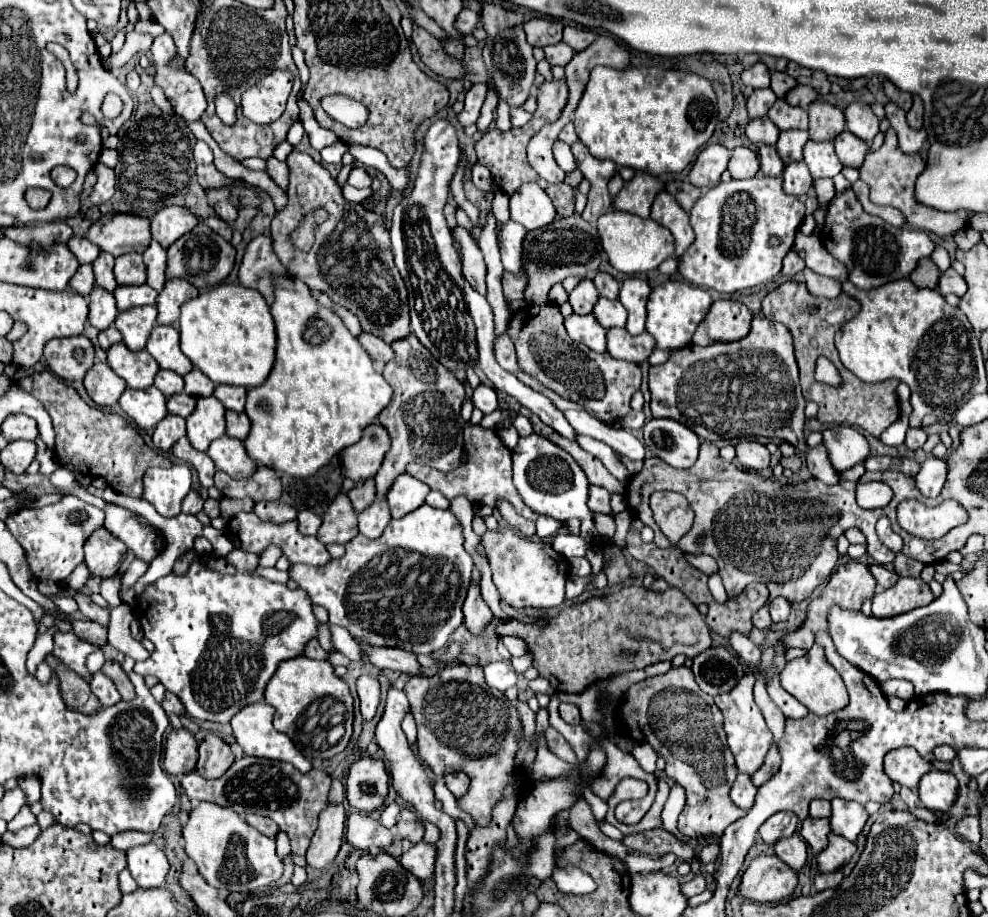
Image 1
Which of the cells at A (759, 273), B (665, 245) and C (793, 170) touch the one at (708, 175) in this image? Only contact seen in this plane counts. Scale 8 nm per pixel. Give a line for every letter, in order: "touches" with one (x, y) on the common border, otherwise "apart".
A: touches (712, 186)
B: apart
C: apart

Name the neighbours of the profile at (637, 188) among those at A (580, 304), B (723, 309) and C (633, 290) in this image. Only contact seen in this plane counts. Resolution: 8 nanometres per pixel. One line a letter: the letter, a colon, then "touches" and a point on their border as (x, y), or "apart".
A: apart
B: apart
C: apart

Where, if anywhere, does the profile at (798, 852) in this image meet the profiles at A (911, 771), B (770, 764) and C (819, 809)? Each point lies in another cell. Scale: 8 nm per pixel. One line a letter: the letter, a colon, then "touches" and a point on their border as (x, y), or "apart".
A: apart
B: apart
C: apart

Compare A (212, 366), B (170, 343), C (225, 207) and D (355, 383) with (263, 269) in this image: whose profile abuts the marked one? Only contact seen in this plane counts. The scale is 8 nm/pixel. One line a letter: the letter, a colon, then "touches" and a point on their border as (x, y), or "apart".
A: touches (256, 290)
B: apart
C: apart
D: touches (273, 285)

